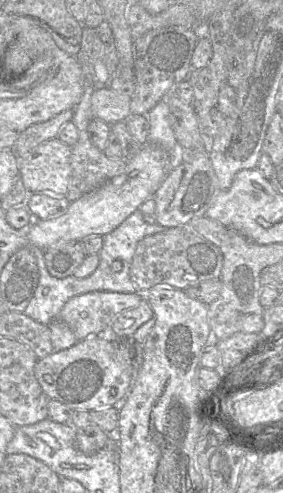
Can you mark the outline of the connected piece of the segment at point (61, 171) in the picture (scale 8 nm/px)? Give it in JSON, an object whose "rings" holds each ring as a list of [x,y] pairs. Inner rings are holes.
{"rings":[[[58,138],[41,143],[19,158],[19,172],[27,190],[51,190],[66,195],[71,176],[71,147]]]}

